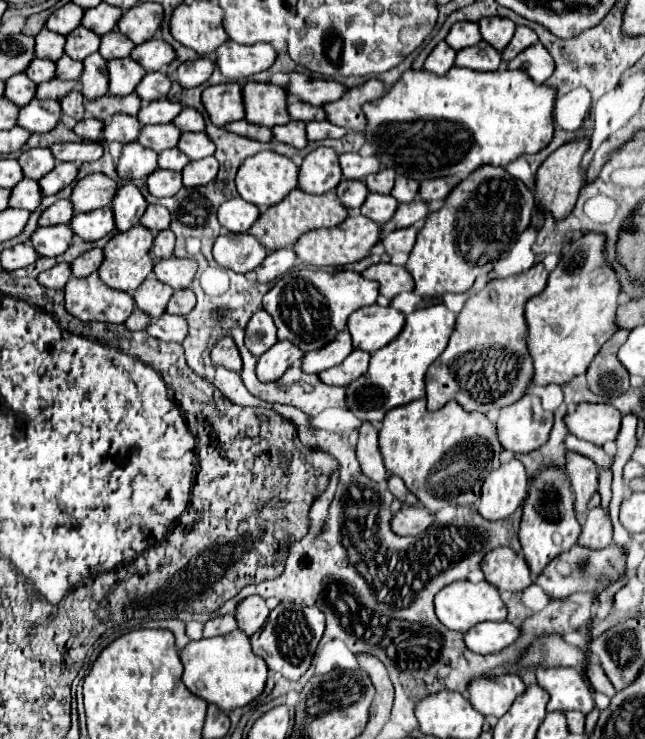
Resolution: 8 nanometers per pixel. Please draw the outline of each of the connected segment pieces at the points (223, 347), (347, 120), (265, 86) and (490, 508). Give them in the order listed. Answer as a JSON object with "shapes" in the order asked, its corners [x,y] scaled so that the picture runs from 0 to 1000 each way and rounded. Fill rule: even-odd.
{"shapes":[[[[350,455],[329,471],[329,490],[335,495],[347,495],[347,498],[363,501],[363,503],[375,501],[375,484],[372,484],[372,476],[369,476],[360,457]]],[[[574,108],[558,119],[540,122],[530,135],[505,141],[502,149],[515,168],[543,173],[543,176],[552,176],[561,181],[567,173],[567,157],[561,152],[561,141],[586,135],[589,130],[595,130],[595,124],[598,124],[598,119],[589,108]]],[[[381,111],[378,114],[378,143],[381,162],[403,171],[437,171],[450,165],[443,119],[422,111]]],[[[794,620],[791,625],[775,628],[772,636],[763,636],[750,655],[741,677],[741,693],[753,704],[788,701],[816,671],[819,641],[806,622]]]]}

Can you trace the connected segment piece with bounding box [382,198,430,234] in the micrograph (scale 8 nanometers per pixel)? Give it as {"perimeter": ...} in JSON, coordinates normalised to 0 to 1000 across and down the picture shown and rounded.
{"perimeter":[[[642,271],[642,273],[633,273],[633,276],[617,276],[617,284],[614,290],[608,292],[608,298],[602,303],[595,303],[595,317],[602,314],[611,314],[617,309],[629,309],[629,306],[639,306],[651,298],[657,298],[664,292],[664,276],[657,271]]]}

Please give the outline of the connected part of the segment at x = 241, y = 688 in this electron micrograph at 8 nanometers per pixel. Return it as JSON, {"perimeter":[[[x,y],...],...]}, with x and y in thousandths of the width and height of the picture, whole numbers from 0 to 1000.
{"perimeter":[[[360,853],[350,861],[310,863],[304,869],[295,869],[279,882],[279,893],[285,899],[282,923],[288,931],[319,950],[335,953],[347,963],[388,953],[397,942],[406,939],[412,928],[416,901],[403,888],[391,882],[388,863],[369,853]]]}

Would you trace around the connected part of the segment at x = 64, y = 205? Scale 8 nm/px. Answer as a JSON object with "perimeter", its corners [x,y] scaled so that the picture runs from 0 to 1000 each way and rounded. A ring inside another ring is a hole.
{"perimeter":[[[90,271],[84,279],[78,279],[65,295],[62,295],[62,306],[84,306],[84,303],[109,303],[115,292],[115,281],[109,271]]]}

